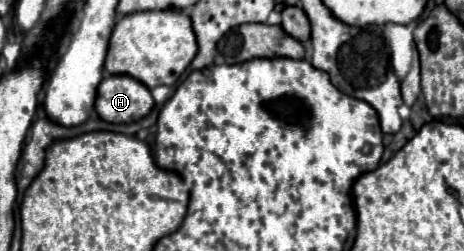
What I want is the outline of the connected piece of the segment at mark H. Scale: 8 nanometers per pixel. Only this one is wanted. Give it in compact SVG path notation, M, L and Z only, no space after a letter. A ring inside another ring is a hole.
M110 75L98 85L96 113L108 123L140 121L152 105L150 91L128 75Z

